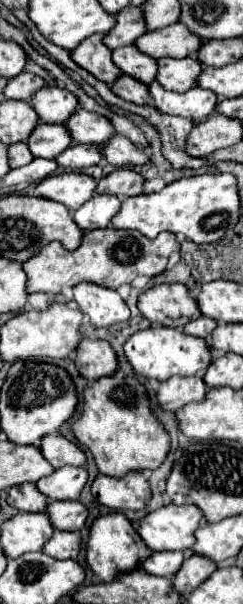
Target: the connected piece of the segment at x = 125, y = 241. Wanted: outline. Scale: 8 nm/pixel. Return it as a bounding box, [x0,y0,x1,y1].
[23,229,181,293]

